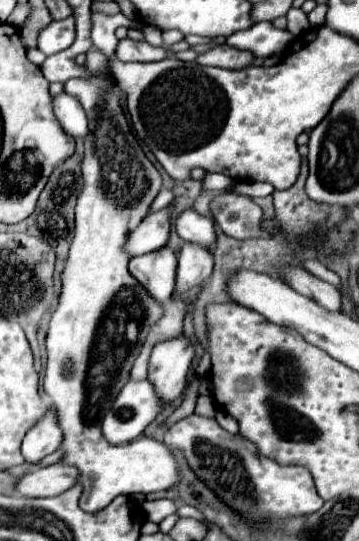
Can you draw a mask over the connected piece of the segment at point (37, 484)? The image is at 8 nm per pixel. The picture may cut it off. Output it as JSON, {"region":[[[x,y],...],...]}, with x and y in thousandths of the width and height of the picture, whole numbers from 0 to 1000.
{"region":[[[164,854],[142,861],[114,861],[103,872],[86,872],[53,887],[47,909],[58,917],[92,917],[92,921],[164,917],[198,898],[209,898],[214,884],[220,884],[214,865],[192,858]]]}

